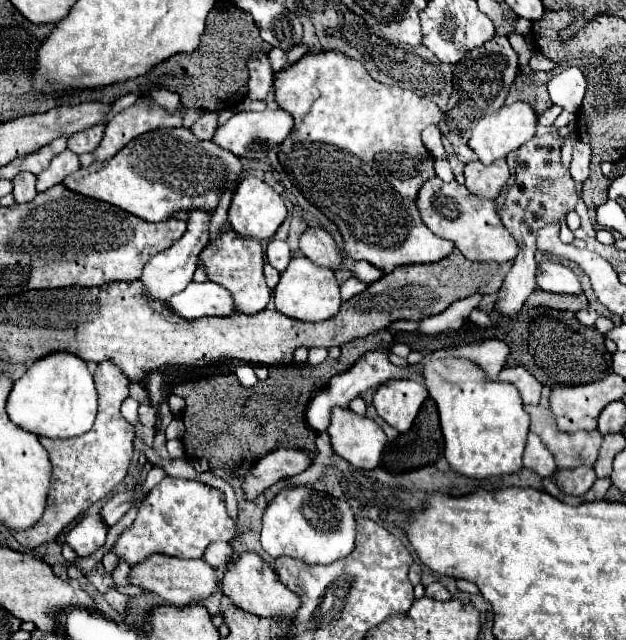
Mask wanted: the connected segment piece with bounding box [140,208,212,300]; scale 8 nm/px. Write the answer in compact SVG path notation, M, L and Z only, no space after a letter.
M196 208L196 212L188 212L188 228L186 234L168 250L156 254L144 268L142 274L142 282L146 286L148 296L152 298L160 298L160 300L168 300L168 296L174 296L176 292L181 292L193 280L194 270L196 270L196 262L198 262L198 254L202 252L202 248L210 242L210 218L212 212L200 212Z

